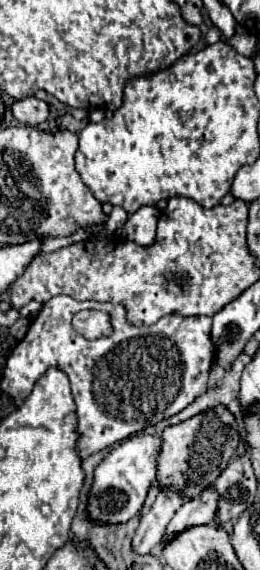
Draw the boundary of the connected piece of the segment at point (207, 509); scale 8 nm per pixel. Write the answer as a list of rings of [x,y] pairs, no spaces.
[[[205,489],[205,493],[199,499],[187,501],[181,505],[181,509],[173,515],[171,523],[167,525],[167,531],[159,543],[159,549],[163,549],[167,543],[171,543],[177,535],[181,535],[183,531],[197,527],[197,525],[209,525],[215,517],[215,509],[217,509],[217,493],[213,493],[213,489]]]

